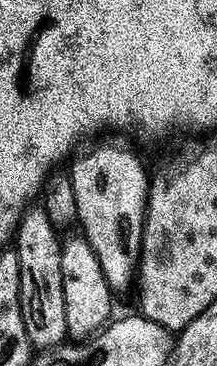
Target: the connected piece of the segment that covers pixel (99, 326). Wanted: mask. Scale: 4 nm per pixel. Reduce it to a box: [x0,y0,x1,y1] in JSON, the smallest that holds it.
[61,233,113,340]

